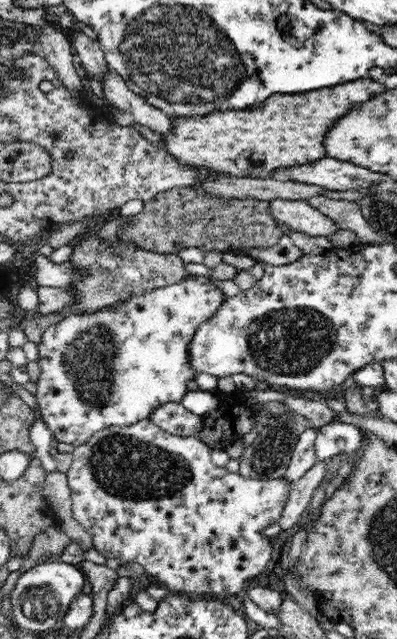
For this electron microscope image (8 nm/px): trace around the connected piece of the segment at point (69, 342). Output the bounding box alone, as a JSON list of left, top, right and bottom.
[35,276,227,447]

